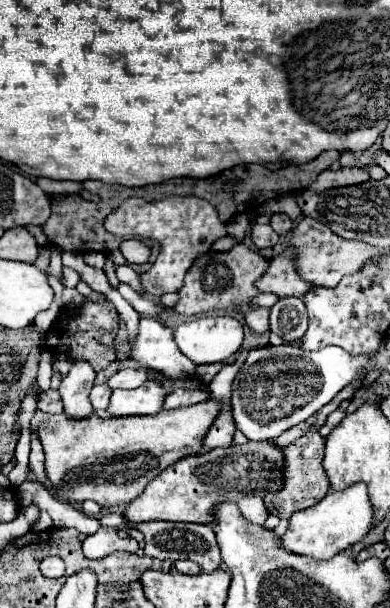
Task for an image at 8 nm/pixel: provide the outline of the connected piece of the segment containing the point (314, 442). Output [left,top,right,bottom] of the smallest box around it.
[264,432,330,518]

